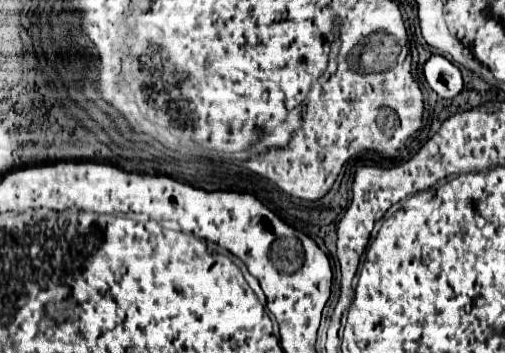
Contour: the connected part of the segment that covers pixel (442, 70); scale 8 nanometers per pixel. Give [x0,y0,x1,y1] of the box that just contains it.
[424,55,464,99]

